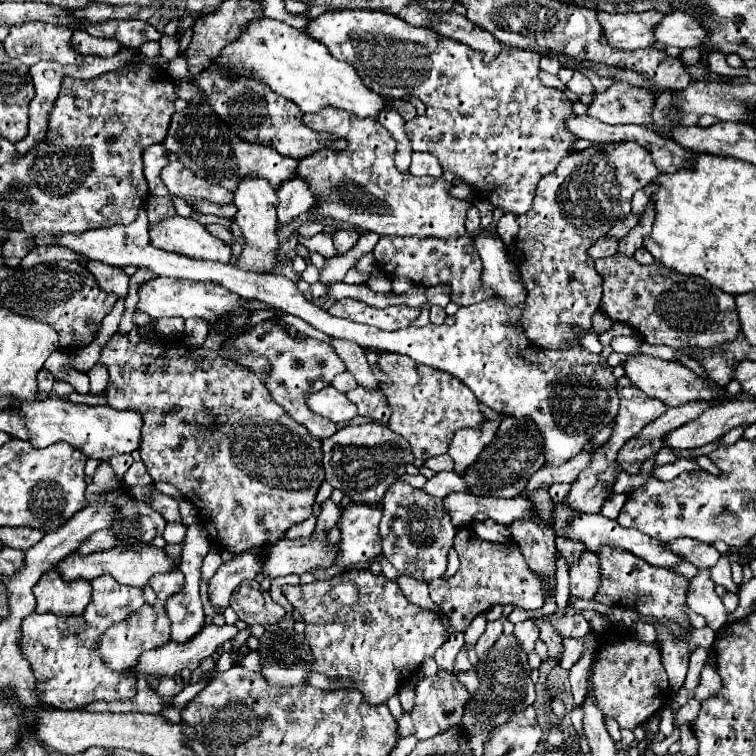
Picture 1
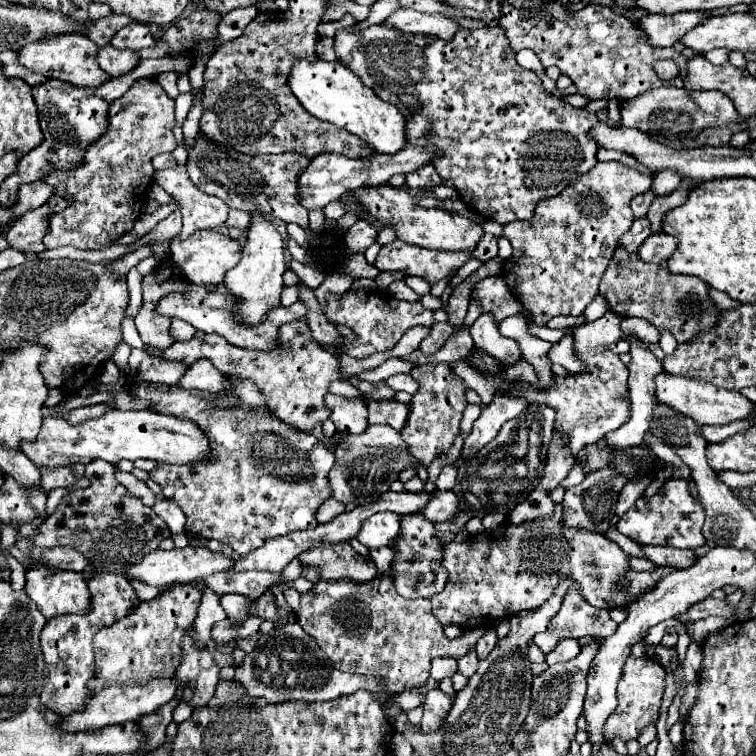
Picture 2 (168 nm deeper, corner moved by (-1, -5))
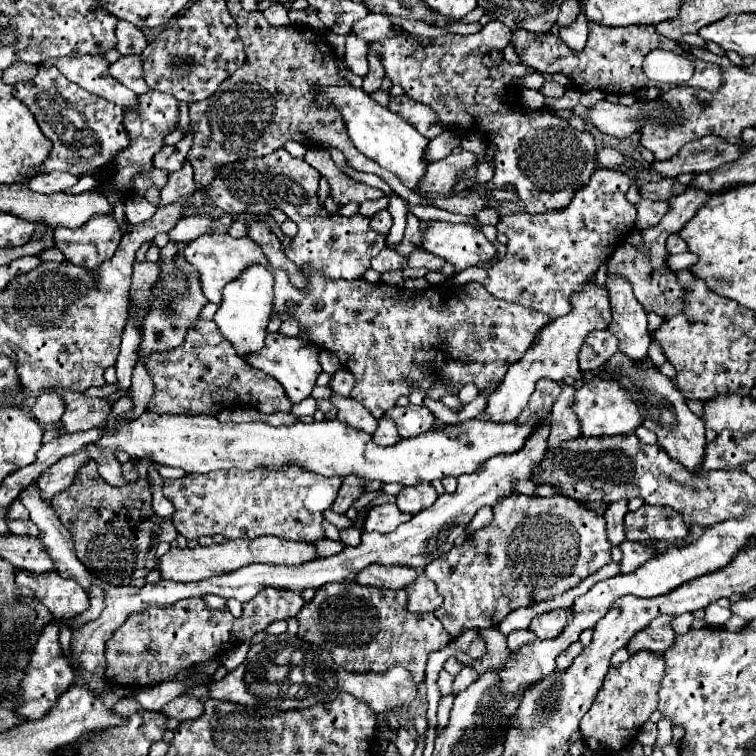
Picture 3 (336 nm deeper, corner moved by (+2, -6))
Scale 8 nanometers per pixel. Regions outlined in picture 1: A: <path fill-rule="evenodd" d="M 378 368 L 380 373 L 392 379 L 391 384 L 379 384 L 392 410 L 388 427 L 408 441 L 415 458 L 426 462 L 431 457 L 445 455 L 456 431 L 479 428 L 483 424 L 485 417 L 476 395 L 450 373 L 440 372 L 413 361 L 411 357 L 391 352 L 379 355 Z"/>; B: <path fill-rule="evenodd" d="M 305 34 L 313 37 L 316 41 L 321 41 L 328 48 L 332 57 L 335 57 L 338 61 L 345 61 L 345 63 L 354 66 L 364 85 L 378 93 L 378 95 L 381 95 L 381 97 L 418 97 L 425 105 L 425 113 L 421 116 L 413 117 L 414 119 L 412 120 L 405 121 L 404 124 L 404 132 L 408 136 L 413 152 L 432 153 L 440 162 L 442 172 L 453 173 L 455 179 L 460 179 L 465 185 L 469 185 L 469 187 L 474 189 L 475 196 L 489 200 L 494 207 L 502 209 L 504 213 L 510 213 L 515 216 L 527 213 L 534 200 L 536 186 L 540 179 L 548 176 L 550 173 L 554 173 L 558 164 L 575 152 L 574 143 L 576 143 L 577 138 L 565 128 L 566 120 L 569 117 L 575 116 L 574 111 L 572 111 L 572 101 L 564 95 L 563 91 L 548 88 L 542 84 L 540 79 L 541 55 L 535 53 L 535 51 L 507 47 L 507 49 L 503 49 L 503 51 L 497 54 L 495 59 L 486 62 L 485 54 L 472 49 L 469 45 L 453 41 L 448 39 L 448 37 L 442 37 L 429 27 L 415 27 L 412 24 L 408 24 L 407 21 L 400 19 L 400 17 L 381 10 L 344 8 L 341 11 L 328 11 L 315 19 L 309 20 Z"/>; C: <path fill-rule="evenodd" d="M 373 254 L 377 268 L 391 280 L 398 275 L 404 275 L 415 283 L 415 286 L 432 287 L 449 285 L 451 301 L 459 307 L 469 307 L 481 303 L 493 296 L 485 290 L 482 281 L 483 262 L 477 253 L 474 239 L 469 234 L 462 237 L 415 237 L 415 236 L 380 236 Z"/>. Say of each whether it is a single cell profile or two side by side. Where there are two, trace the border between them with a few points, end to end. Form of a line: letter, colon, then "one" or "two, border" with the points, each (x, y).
A: one
B: one
C: one

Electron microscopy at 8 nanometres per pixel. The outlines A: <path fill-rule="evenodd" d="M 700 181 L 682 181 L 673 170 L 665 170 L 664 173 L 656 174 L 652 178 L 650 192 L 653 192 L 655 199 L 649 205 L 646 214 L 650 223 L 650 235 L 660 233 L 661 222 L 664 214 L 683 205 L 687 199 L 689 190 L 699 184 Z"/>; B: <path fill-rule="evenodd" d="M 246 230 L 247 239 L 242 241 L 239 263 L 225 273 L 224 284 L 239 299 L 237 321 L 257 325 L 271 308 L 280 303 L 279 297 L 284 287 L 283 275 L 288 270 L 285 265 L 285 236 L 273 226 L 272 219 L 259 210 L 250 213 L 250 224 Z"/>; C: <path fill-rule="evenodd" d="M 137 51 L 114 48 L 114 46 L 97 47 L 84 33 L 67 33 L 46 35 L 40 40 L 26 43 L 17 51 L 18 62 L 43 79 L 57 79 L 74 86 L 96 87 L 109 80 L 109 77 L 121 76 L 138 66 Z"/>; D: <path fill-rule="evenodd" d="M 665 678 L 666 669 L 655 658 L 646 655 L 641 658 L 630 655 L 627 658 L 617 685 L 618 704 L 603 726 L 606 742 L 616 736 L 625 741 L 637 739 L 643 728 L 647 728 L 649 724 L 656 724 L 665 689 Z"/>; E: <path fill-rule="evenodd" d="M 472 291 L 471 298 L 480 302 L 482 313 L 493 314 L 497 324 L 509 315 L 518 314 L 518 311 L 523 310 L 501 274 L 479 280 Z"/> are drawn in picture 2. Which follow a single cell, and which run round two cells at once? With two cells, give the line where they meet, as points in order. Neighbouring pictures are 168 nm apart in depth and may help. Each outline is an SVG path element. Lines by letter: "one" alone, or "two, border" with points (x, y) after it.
A: two, border (681, 180), (680, 184), (670, 193), (656, 196)
B: one
C: two, border (98, 47), (95, 54), (96, 63), (109, 76)
D: one
E: one

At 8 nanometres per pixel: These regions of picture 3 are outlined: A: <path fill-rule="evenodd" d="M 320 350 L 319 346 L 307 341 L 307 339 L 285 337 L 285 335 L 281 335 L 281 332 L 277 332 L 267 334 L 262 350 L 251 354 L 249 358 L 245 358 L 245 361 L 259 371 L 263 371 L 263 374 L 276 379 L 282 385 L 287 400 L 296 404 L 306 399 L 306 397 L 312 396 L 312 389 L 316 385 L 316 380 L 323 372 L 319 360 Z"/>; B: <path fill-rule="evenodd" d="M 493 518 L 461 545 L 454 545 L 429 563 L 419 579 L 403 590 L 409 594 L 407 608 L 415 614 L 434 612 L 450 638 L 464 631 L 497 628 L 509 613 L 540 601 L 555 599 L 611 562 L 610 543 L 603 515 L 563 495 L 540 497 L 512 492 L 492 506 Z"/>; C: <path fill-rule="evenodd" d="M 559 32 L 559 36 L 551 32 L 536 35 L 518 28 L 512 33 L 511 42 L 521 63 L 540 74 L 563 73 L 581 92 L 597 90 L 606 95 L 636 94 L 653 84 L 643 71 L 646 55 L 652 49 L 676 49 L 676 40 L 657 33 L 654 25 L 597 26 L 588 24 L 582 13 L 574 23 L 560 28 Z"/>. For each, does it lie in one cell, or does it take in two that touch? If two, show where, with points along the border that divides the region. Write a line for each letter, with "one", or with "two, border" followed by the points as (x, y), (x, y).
A: one
B: two, border (421, 573), (434, 583), (435, 588), (441, 594), (442, 602), (434, 612)
C: two, border (588, 24), (587, 39), (581, 50), (574, 50), (558, 38)

